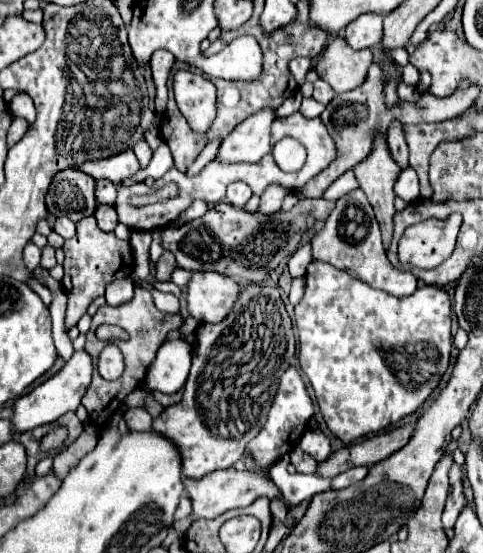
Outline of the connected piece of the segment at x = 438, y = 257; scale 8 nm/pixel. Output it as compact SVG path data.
M432 217L408 227L402 235L402 243L398 243L400 263L418 269L434 269L442 265L452 255L458 229L460 223L454 217Z

